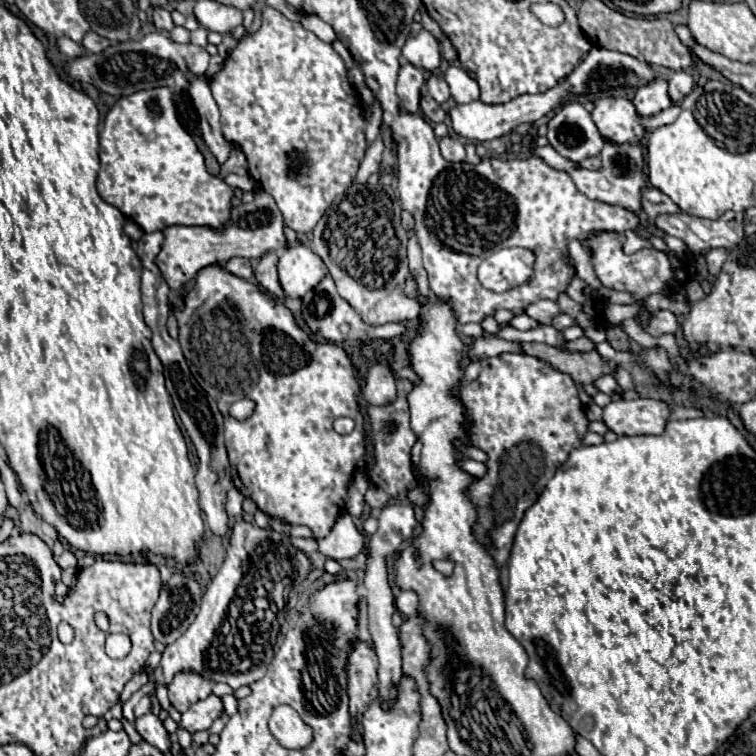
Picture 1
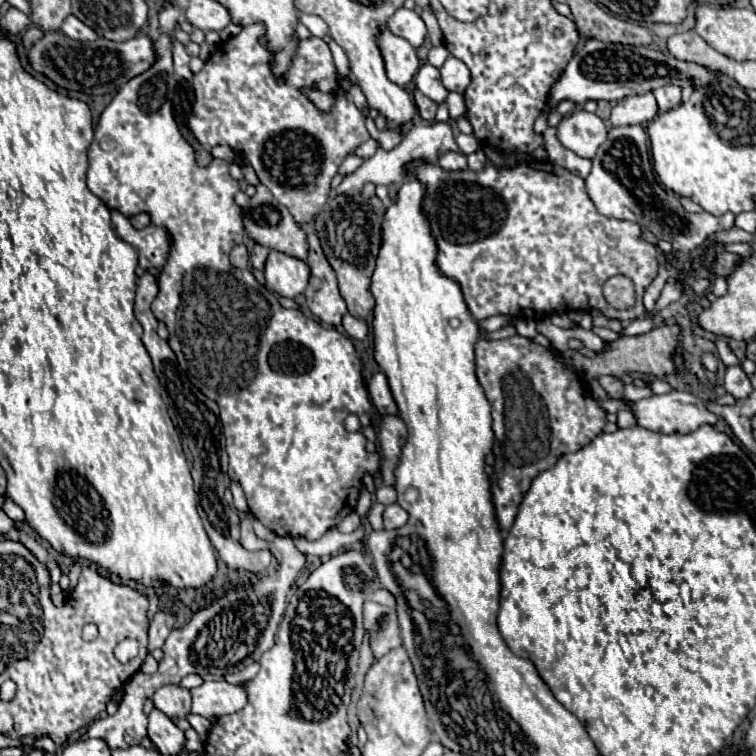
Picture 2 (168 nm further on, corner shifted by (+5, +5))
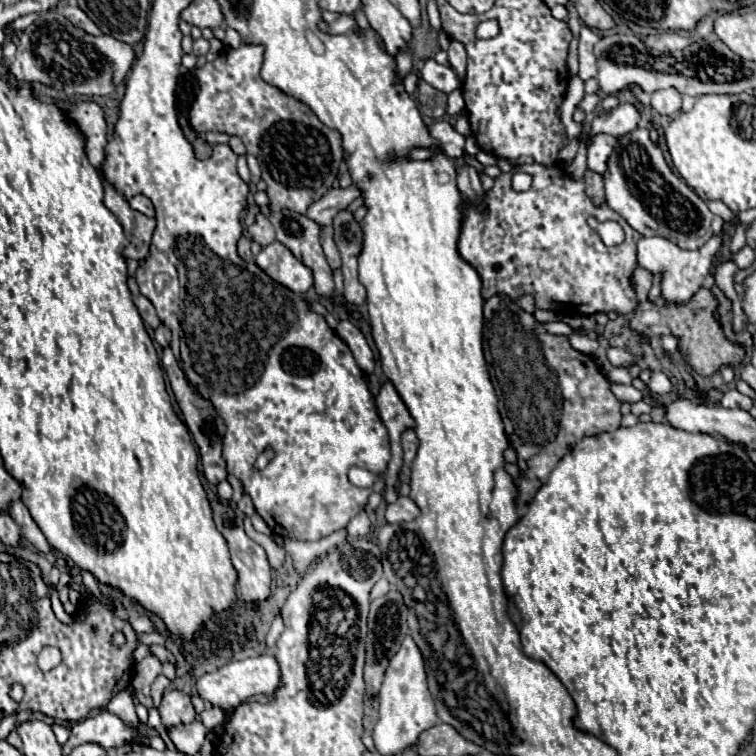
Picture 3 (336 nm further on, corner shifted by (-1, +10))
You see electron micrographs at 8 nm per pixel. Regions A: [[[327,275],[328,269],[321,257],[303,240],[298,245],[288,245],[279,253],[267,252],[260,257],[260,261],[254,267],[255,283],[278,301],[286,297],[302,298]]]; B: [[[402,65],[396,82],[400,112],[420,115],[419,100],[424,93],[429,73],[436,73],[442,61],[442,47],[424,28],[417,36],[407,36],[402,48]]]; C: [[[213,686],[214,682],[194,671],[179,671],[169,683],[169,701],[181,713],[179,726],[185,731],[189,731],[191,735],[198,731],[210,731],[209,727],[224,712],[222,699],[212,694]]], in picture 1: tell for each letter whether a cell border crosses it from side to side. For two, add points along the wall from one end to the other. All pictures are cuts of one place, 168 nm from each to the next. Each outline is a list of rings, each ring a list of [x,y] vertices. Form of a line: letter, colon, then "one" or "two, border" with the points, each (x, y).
A: two, border (279, 253), (276, 264), (277, 276), (286, 296)
B: two, border (402, 61), (410, 62), (427, 73)
C: two, border (211, 694), (195, 701), (181, 714)

